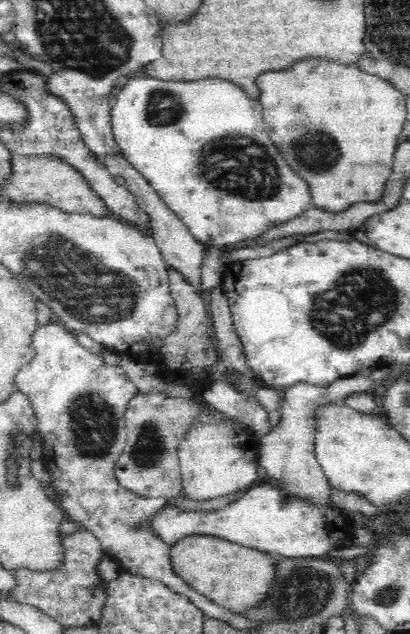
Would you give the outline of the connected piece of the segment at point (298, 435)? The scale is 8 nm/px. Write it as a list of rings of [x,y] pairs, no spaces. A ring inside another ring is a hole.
[[[386,365],[382,369],[372,370],[368,375],[356,373],[336,379],[335,382],[328,384],[328,387],[296,382],[284,389],[278,425],[266,435],[257,438],[256,451],[258,465],[264,467],[266,475],[278,483],[282,494],[288,496],[290,500],[296,498],[312,507],[331,506],[333,487],[324,476],[315,456],[313,411],[319,405],[342,405],[350,394],[370,392],[376,383],[389,373],[390,366]]]

